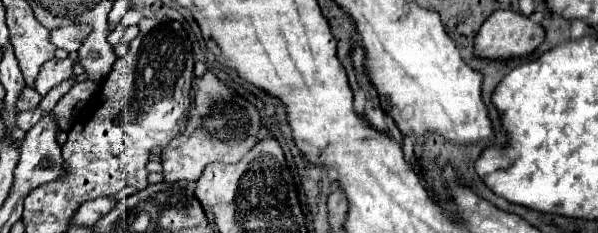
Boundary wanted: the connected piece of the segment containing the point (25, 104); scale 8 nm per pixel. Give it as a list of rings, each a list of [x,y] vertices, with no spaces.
[[[25,88],[23,90],[23,94],[19,96],[19,102],[17,102],[17,108],[19,108],[19,112],[25,112],[25,110],[33,110],[33,108],[37,108],[37,104],[41,102],[41,96],[39,96],[39,92],[35,90],[35,88]]]

